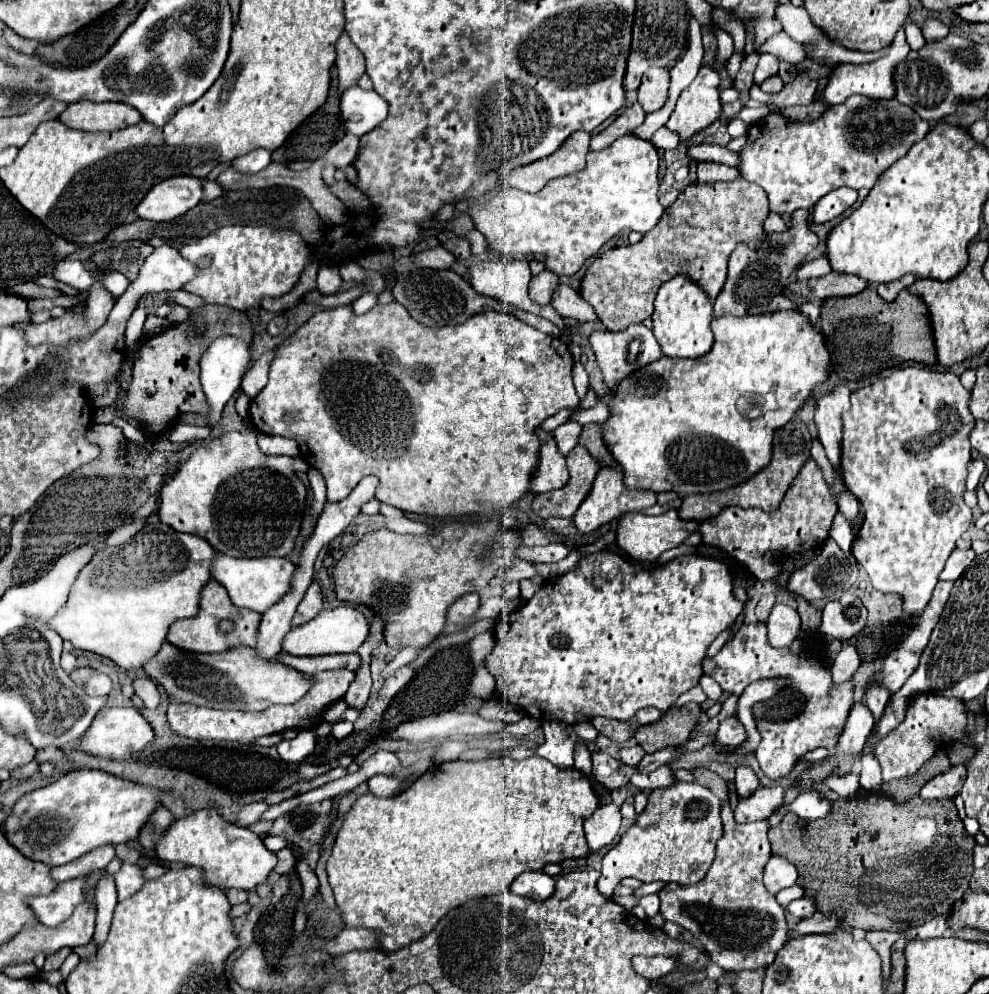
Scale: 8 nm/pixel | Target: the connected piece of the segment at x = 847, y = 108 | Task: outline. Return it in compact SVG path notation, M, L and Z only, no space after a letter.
M853 96L847 98L847 102L829 106L827 112L817 122L789 122L779 112L771 112L763 118L763 122L755 122L749 126L747 132L747 144L743 146L741 154L741 176L749 182L759 184L771 204L771 212L777 214L793 214L797 208L813 208L815 202L829 194L831 190L837 190L841 186L849 186L853 190L861 188L873 188L873 184L879 180L879 176L899 158L903 158L909 148L923 140L929 132L929 122L921 120L915 110L909 106L897 102L897 100L871 100Z

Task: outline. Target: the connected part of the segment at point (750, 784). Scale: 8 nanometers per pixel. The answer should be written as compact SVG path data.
M739 766L737 774L735 774L735 788L739 798L747 798L749 794L753 794L759 788L759 778L757 774L749 768L749 766Z

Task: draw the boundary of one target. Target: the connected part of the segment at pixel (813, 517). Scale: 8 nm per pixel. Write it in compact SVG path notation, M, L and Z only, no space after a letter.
M809 458L799 478L795 480L793 488L787 490L777 510L763 512L757 508L743 510L729 506L713 520L701 522L699 532L703 534L703 544L723 548L733 558L737 558L757 580L775 580L779 566L775 566L773 556L769 556L769 552L781 550L785 554L791 554L821 546L829 538L829 528L835 514L837 514L835 498L831 496L823 480L821 468L813 458Z

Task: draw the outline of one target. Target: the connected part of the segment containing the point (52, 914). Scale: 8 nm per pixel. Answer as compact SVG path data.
M73 878L61 882L57 890L51 892L49 896L31 898L29 904L43 926L55 928L61 922L65 922L65 918L69 918L73 910L81 904L81 892L85 890L85 886L87 886L85 878Z

